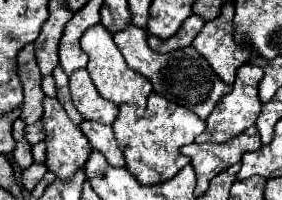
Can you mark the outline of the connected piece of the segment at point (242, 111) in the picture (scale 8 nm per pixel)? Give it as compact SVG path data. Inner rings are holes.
M245 64L237 70L237 80L233 84L233 90L229 94L225 94L215 110L211 112L211 116L205 120L207 122L207 128L201 136L197 136L197 144L205 144L205 142L213 142L213 144L223 144L223 142L229 142L231 138L239 136L241 132L245 132L249 126L255 124L259 112L261 112L261 100L257 96L257 82L263 78L263 70L259 66L253 66L253 64Z

